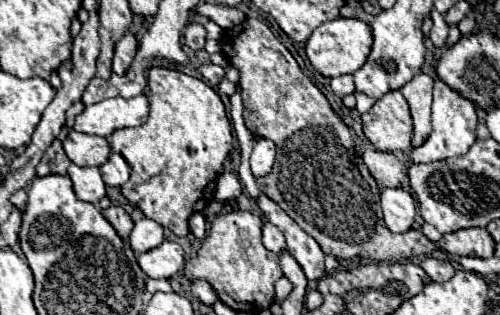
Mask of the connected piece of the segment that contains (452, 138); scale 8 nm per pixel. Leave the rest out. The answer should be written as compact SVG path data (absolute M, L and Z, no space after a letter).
M444 81L434 83L434 103L432 103L432 133L428 139L420 145L414 147L408 157L412 163L430 163L430 161L442 161L448 157L458 157L462 153L468 153L472 143L476 141L476 107L462 97L458 91L450 89Z

